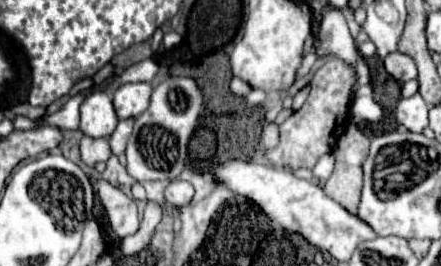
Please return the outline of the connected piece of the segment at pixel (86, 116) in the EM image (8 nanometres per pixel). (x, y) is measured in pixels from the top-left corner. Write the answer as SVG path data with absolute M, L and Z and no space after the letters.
M108 93L90 95L80 107L80 129L90 137L110 137L116 129L118 117Z

